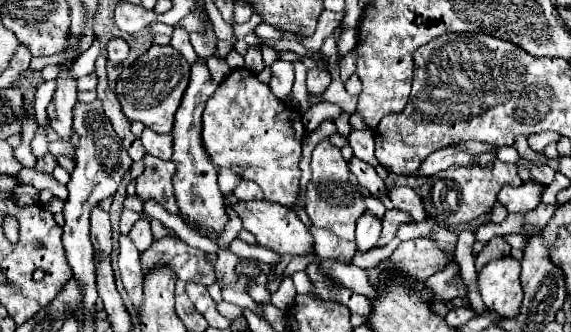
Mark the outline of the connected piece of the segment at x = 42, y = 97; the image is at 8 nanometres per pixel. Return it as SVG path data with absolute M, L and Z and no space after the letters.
M54 80L44 81L43 83L41 83L38 87L33 107L35 110L36 120L38 124L46 130L49 142L54 141L58 138L55 131L48 124L46 113L46 107L53 99L56 88L57 85Z

